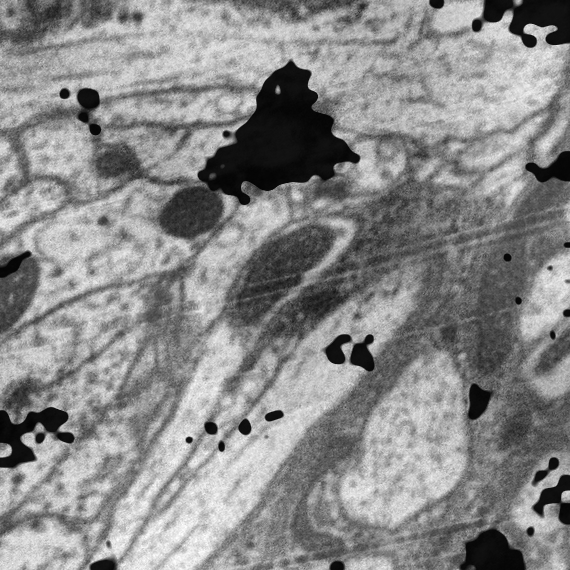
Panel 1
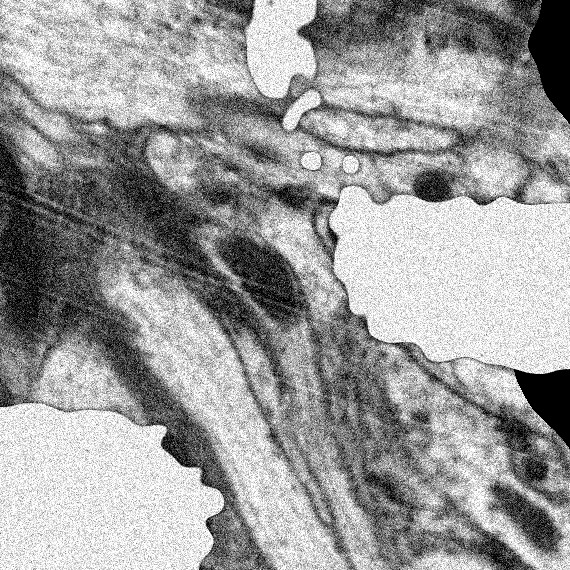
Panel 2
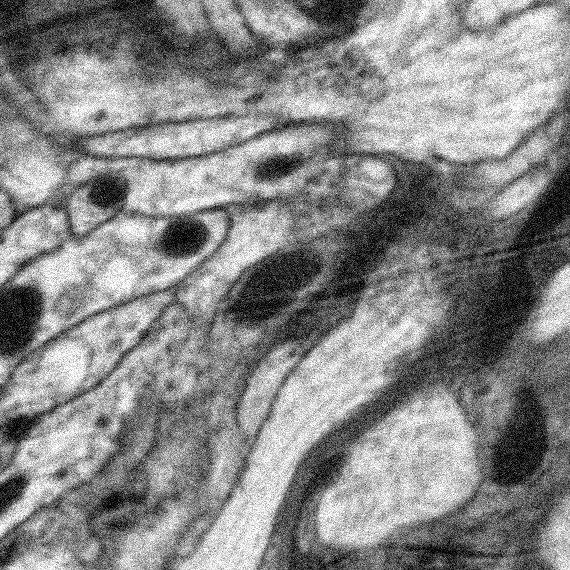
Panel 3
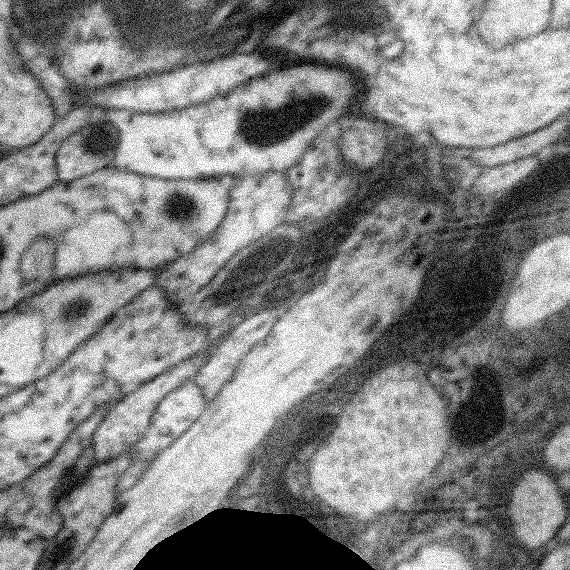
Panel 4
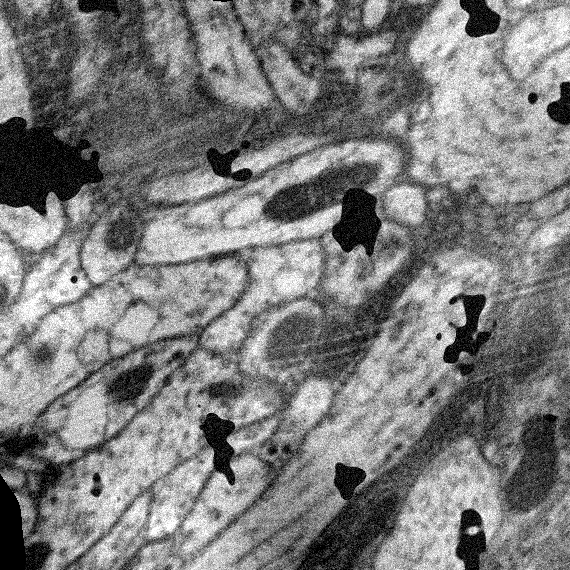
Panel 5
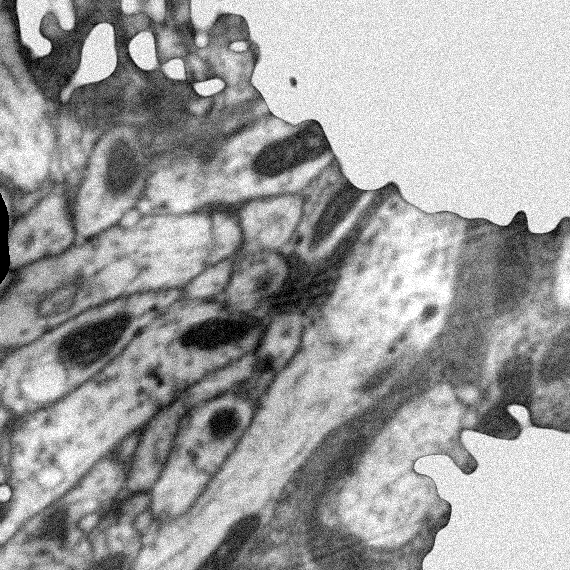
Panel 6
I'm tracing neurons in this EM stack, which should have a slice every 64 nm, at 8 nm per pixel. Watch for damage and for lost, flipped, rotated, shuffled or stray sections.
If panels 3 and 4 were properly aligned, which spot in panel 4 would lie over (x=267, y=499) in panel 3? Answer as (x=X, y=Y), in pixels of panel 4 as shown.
(x=237, y=436)

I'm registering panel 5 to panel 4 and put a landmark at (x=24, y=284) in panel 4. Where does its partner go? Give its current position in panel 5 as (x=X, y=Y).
(x=87, y=366)

